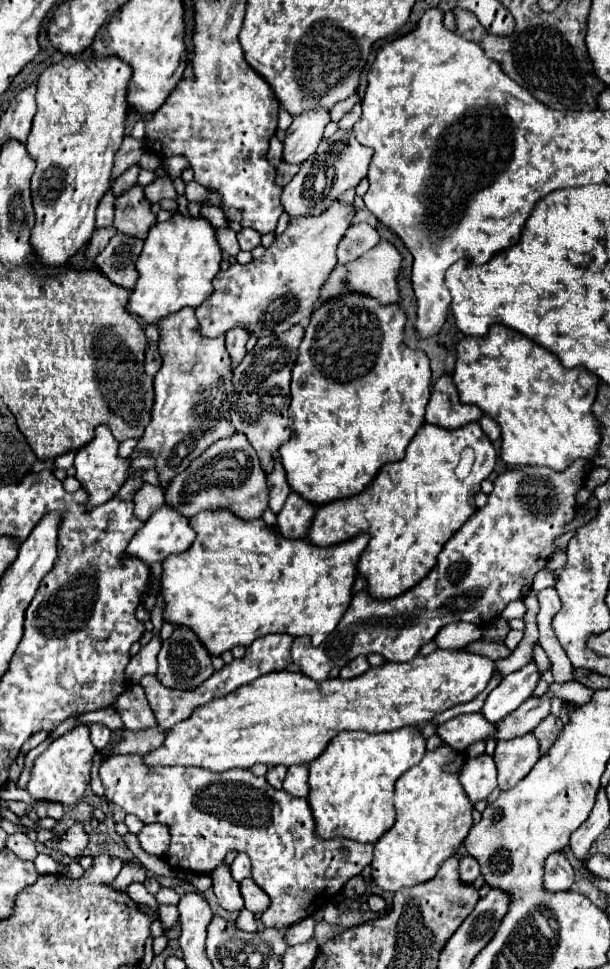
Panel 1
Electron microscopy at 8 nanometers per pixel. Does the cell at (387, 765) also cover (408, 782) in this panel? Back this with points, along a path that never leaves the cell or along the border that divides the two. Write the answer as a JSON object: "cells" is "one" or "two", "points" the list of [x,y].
{"cells":"two","points":[[386,832],[392,828],[396,819],[393,801],[396,780],[404,772],[410,770],[412,766],[417,766],[427,751]]}

